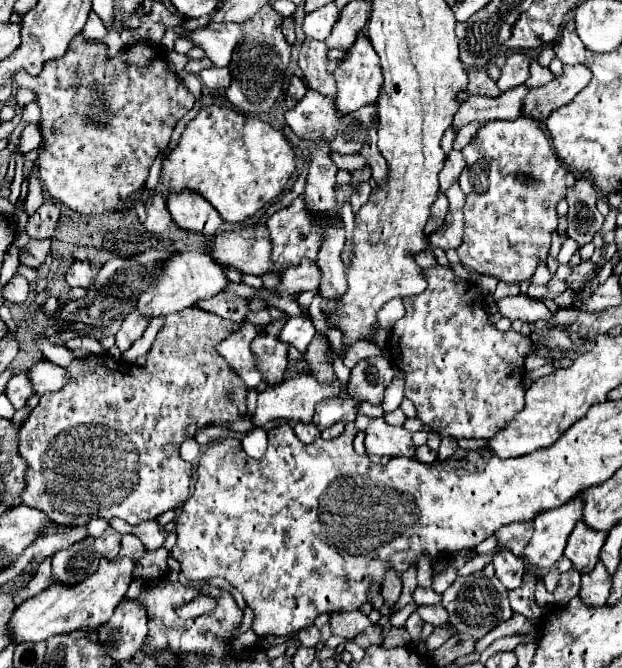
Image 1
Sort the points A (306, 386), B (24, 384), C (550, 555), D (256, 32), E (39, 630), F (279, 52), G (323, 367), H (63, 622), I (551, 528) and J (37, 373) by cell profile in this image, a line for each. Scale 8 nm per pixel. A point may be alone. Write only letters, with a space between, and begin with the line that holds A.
A
B
C I
D F
E H
G
J

